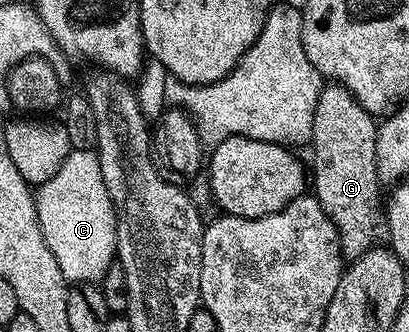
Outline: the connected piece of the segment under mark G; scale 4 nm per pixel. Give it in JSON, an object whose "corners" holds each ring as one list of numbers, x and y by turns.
{"corners":[[336,83,322,88,313,120,311,185,317,188,315,196,323,211,327,211,335,223,341,256,350,262,359,260,368,249,374,248,377,225,379,229,383,221,383,182,377,174,375,155,378,128,374,114,368,113,351,91]]}

